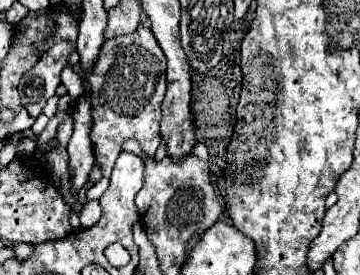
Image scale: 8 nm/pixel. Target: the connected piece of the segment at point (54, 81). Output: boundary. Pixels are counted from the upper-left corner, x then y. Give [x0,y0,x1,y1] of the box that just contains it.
[20,42,72,118]

